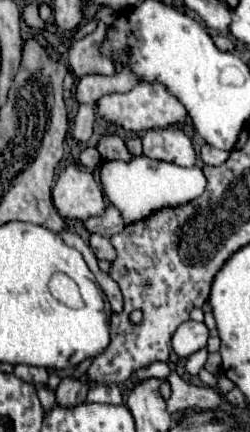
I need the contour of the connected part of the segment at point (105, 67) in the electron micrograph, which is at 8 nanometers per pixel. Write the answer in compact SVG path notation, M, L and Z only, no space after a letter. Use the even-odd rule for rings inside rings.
M99 21L93 33L85 35L79 41L73 41L73 45L69 47L69 67L77 79L89 73L99 73L99 75L115 73L111 59L99 51L101 43L105 41L105 35L107 35L105 23Z

